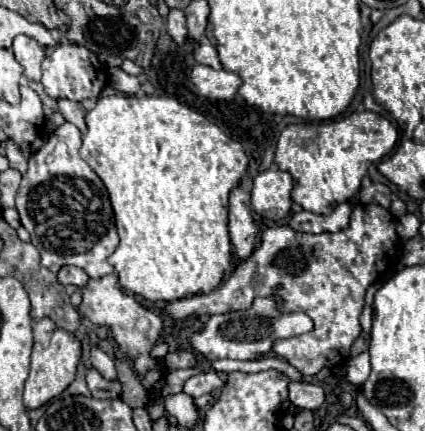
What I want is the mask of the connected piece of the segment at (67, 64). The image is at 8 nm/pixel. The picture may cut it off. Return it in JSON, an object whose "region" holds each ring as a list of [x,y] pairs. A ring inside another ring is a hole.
{"region":[[[63,42],[43,60],[41,84],[45,86],[45,92],[55,100],[67,98],[67,100],[82,102],[92,98],[96,99],[97,104],[103,88],[107,86],[107,67],[103,66],[99,58],[85,46]]]}

